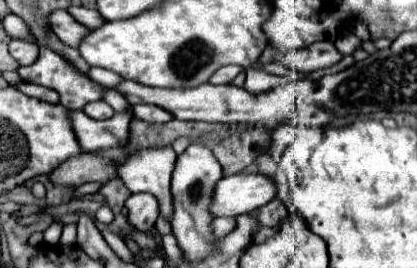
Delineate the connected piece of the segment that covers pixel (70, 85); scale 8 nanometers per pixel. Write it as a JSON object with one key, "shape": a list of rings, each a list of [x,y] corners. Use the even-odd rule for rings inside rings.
{"shape":[[[42,48],[42,54],[32,66],[18,68],[24,82],[52,88],[60,94],[60,104],[68,110],[82,110],[86,104],[104,96],[104,86],[78,72],[60,54]]]}

